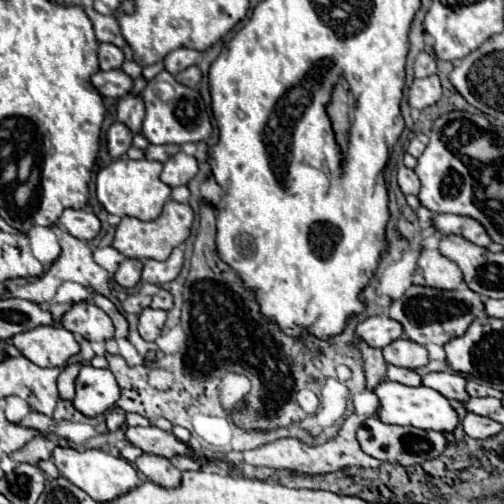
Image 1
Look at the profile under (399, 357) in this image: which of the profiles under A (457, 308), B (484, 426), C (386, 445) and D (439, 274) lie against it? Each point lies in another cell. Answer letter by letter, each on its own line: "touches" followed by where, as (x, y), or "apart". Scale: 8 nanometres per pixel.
A: touches (413, 341)
B: apart
C: apart
D: apart

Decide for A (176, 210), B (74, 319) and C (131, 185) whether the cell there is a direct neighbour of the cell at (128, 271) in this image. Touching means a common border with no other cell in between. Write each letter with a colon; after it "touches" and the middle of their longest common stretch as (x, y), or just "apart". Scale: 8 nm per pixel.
A: touches (134, 258)
B: apart
C: apart

